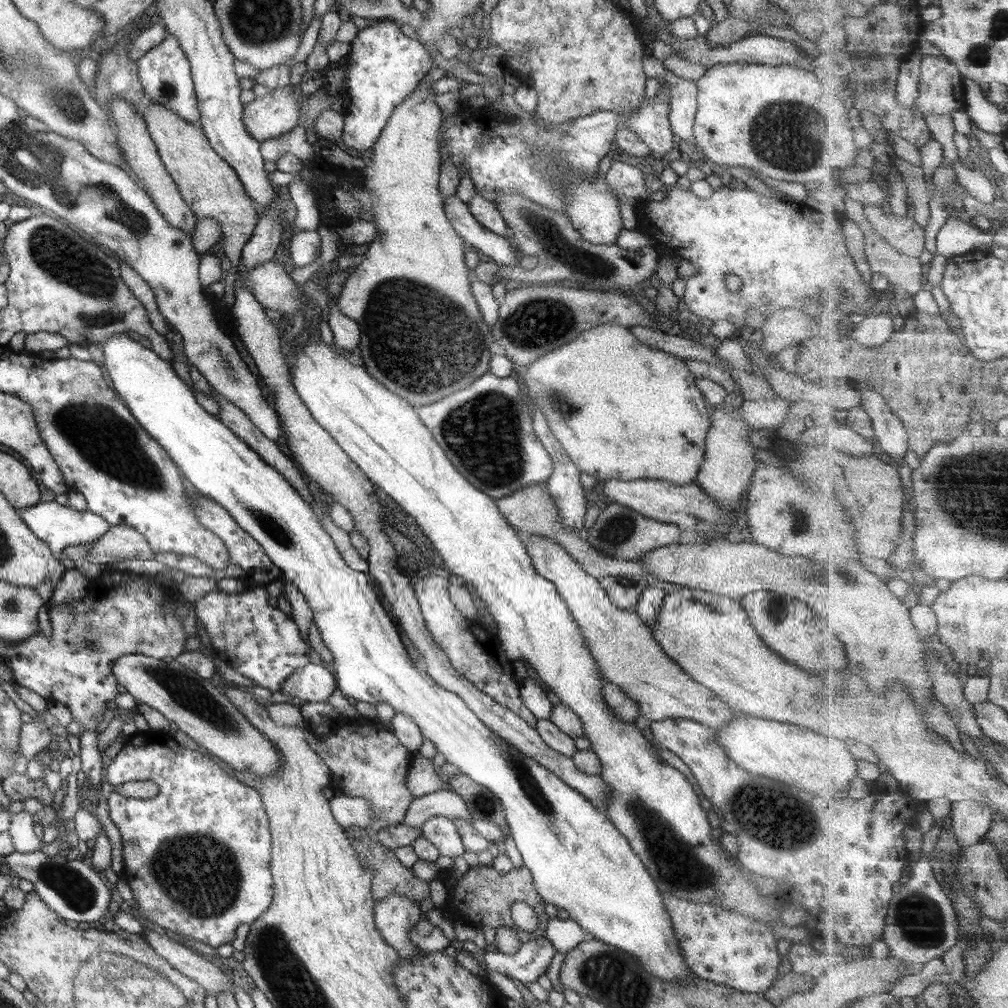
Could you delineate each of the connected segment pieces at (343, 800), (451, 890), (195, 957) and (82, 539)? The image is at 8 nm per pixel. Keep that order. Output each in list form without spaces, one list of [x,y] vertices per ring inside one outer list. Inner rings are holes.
[[[337,794],[329,800],[329,806],[335,822],[344,831],[352,826],[367,829],[374,822],[374,812],[364,798]]]
[[[487,865],[468,866],[464,873],[460,873],[454,867],[442,871],[440,881],[448,890],[447,901],[441,908],[446,915],[448,912],[458,912],[461,914],[462,921],[471,923],[479,928],[499,928],[509,927],[516,932],[521,942],[544,936],[548,916],[543,913],[544,902],[534,889],[530,872],[521,865],[513,867],[507,873],[497,872],[493,867]],[[521,901],[527,903],[538,916],[536,929],[532,933],[522,931],[511,920],[510,908],[514,902]]]
[[[143,928],[142,939],[180,974],[202,987],[205,994],[216,996],[223,990],[234,990],[232,979],[219,967],[203,959],[193,948],[175,942],[166,935]]]
[[[43,502],[34,506],[17,509],[19,519],[25,523],[33,536],[43,543],[47,544],[51,557],[59,560],[62,557],[62,551],[68,546],[91,545],[109,530],[107,522],[88,511],[77,512],[69,507],[63,507],[57,502]]]

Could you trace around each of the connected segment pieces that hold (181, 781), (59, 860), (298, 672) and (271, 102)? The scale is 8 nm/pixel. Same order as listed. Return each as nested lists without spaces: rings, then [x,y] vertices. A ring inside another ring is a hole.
[[[148,730],[129,736],[124,741],[123,748],[115,755],[115,758],[109,764],[106,764],[103,772],[106,784],[113,788],[126,782],[150,780],[159,789],[155,797],[148,799],[125,797],[113,791],[105,796],[109,820],[117,828],[122,840],[122,870],[120,876],[129,885],[135,910],[145,920],[149,920],[149,922],[157,924],[165,930],[170,930],[180,937],[184,936],[195,940],[195,942],[203,942],[211,948],[217,948],[217,946],[221,946],[226,942],[231,943],[234,938],[235,928],[239,924],[249,924],[249,922],[252,923],[256,918],[259,918],[271,904],[273,894],[272,878],[268,867],[270,863],[270,832],[260,794],[240,781],[229,778],[229,774],[221,772],[221,770],[220,763],[203,751],[179,746],[169,733]]]
[[[36,850],[21,854],[13,851],[3,856],[3,862],[19,878],[33,884],[33,890],[59,918],[73,920],[73,922],[95,922],[100,921],[104,912],[107,911],[111,893],[99,878],[97,870],[93,869],[85,860],[67,860],[59,854],[50,850]]]
[[[307,663],[305,666],[302,666],[301,668],[295,669],[285,680],[283,680],[282,684],[279,685],[278,691],[281,694],[284,694],[286,698],[298,698],[300,700],[298,702],[299,706],[296,706],[300,708],[300,705],[303,703],[323,703],[326,702],[326,700],[331,696],[331,693],[336,689],[335,680],[333,679],[333,674],[329,672],[329,668],[326,665],[315,665],[312,663]]]
[[[288,84],[242,106],[242,123],[253,140],[260,143],[301,124],[304,107],[299,110],[295,106],[296,101],[292,98],[295,88],[299,86]]]

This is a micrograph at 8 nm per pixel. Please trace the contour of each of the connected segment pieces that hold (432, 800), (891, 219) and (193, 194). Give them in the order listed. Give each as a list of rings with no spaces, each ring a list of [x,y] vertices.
[[[442,789],[431,794],[413,798],[399,822],[411,828],[419,828],[432,816],[444,816],[448,819],[463,819],[469,822],[473,819],[468,812],[464,799],[453,791]]]
[[[866,204],[860,208],[872,227],[901,254],[919,258],[925,250],[923,227],[911,215],[902,217],[893,212],[885,212],[874,204]]]
[[[155,103],[148,104],[139,113],[149,138],[155,145],[157,155],[175,183],[180,197],[193,210],[195,217],[209,217],[220,224],[220,239],[224,244],[223,257],[229,258],[233,266],[237,265],[242,246],[252,235],[258,218],[256,206],[250,198],[247,198],[235,171],[209,147],[199,123],[188,123],[171,109]]]

